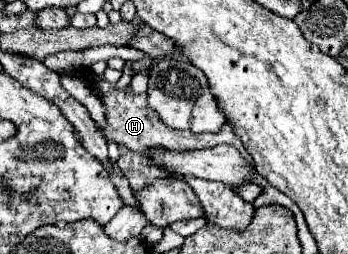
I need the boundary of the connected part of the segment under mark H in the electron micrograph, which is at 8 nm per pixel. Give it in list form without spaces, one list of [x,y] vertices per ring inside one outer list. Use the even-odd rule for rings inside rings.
[[[130,87],[126,89],[112,89],[106,97],[100,97],[104,107],[106,107],[106,127],[100,129],[102,135],[116,143],[118,147],[126,147],[132,153],[146,153],[150,149],[166,149],[166,151],[184,151],[184,149],[208,149],[220,143],[228,143],[234,145],[248,161],[252,161],[246,153],[246,149],[242,149],[242,141],[234,135],[230,125],[222,125],[222,129],[218,133],[202,133],[196,135],[192,131],[180,131],[180,129],[170,129],[166,125],[162,125],[158,113],[154,109],[150,109],[148,105],[148,93],[136,95],[130,91]]]

